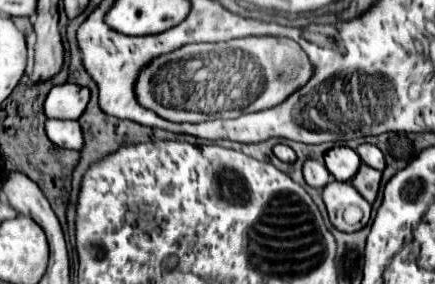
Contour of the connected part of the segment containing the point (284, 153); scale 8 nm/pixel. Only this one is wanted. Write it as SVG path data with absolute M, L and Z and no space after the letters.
M276 144L274 146L274 154L282 162L294 162L296 160L296 152L290 146L286 146L286 144Z

